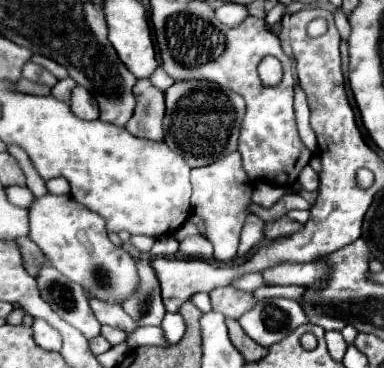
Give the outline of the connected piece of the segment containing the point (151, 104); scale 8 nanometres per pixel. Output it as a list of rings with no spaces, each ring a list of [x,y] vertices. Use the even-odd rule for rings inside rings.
[[[138,80],[134,86],[136,110],[126,124],[126,130],[132,136],[162,140],[162,118],[164,118],[164,94],[152,86],[150,80]]]

